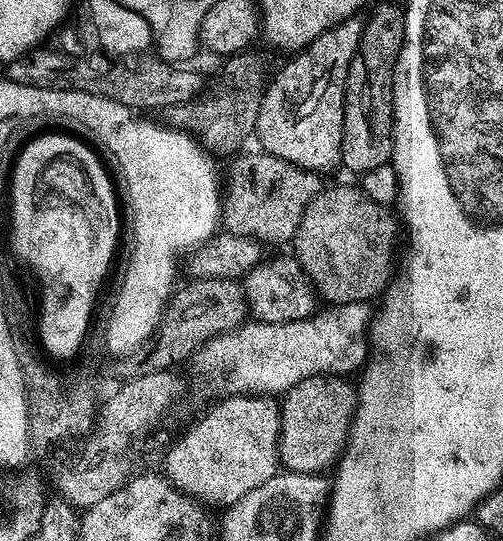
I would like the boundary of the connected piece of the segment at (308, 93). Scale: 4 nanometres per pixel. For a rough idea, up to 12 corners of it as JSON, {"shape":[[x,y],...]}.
{"shape":[[362,18],[321,33],[263,88],[254,138],[324,173],[343,162]]}

